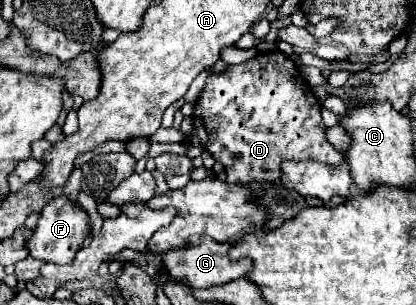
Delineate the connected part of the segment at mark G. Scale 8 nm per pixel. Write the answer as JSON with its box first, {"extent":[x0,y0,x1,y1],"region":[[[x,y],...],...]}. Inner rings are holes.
{"extent":[163,237,253,289],"region":[[[191,237],[187,249],[165,253],[163,267],[169,271],[171,277],[183,279],[183,281],[187,281],[187,285],[191,285],[195,289],[207,289],[213,285],[223,285],[227,281],[247,277],[247,273],[253,269],[253,261],[249,257],[243,257],[239,261],[231,261],[229,259],[231,249],[233,249],[233,245],[213,241],[211,237]]]}

